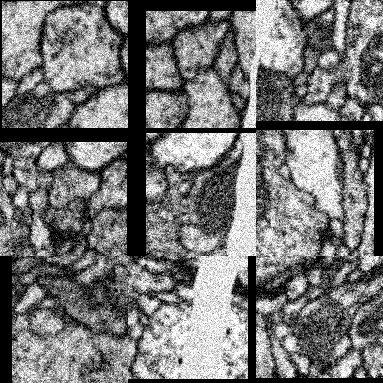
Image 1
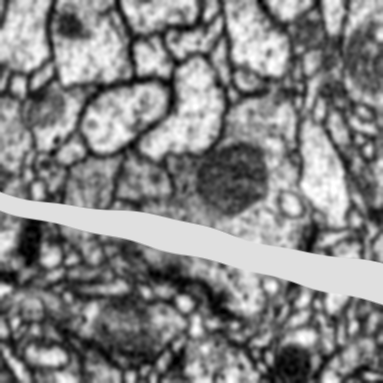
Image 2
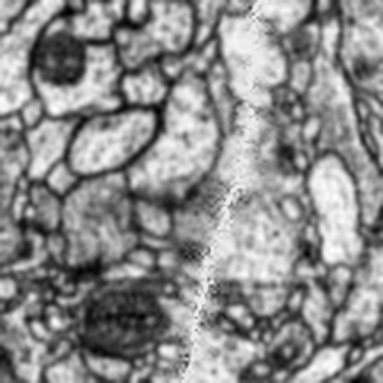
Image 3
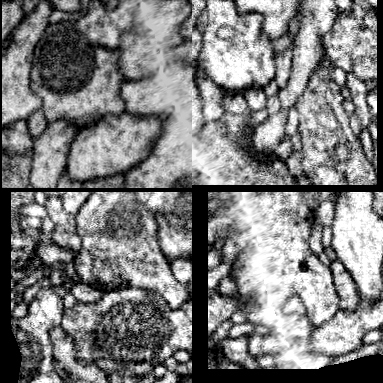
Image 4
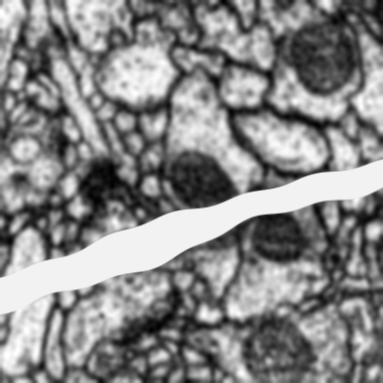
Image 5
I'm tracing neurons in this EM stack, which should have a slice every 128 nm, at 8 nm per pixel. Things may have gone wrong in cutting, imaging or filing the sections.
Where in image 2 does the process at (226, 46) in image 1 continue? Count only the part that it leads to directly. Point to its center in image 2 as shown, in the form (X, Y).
(221, 64)

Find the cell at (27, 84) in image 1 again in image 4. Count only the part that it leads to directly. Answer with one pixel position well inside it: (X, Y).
(37, 125)

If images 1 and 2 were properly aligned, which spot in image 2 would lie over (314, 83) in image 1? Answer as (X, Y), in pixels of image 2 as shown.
(304, 77)

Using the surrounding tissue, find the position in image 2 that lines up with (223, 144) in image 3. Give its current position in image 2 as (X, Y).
(225, 122)

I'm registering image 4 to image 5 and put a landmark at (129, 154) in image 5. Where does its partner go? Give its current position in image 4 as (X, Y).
(236, 155)

